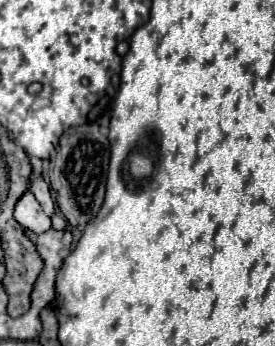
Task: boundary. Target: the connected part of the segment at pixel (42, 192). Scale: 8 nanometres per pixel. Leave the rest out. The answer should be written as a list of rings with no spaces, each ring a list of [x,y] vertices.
[[[34,171],[34,173],[32,173],[30,191],[32,191],[34,197],[40,201],[44,213],[46,213],[48,217],[52,217],[52,215],[56,213],[56,205],[54,205],[54,199],[52,199],[52,195],[50,195],[50,187],[48,187],[48,183],[44,181],[44,177],[40,175],[40,171]]]

